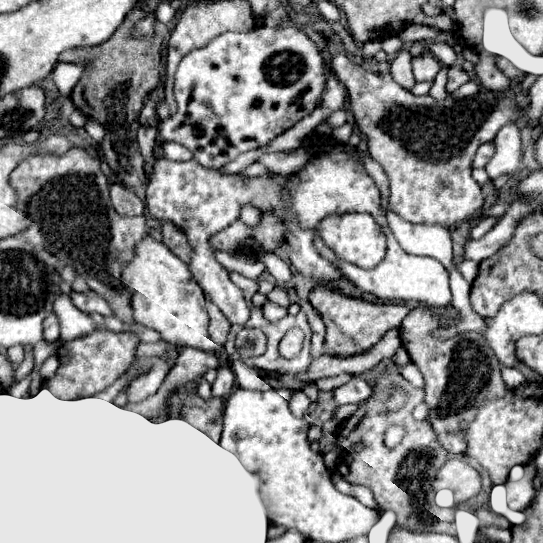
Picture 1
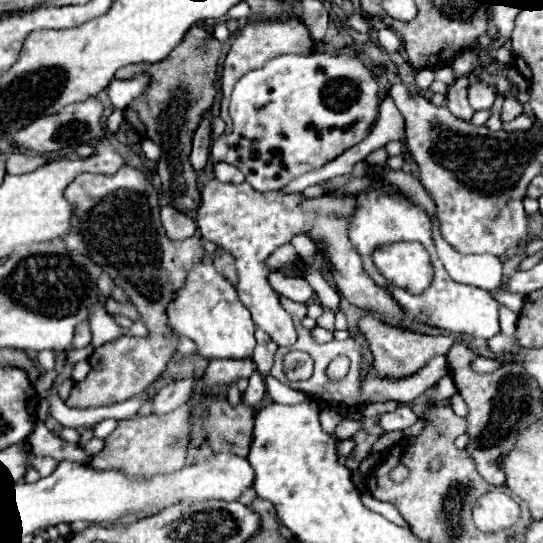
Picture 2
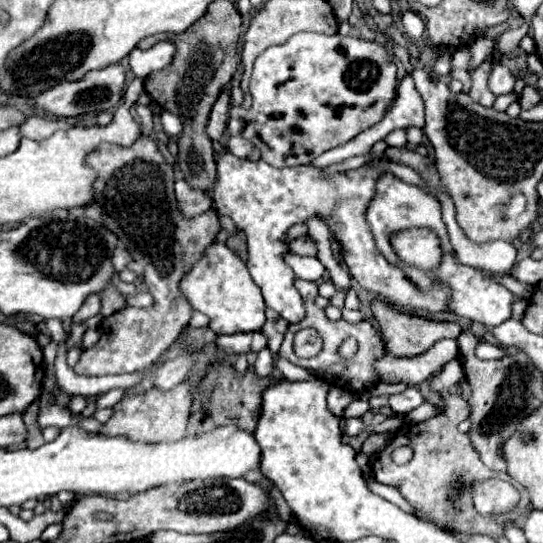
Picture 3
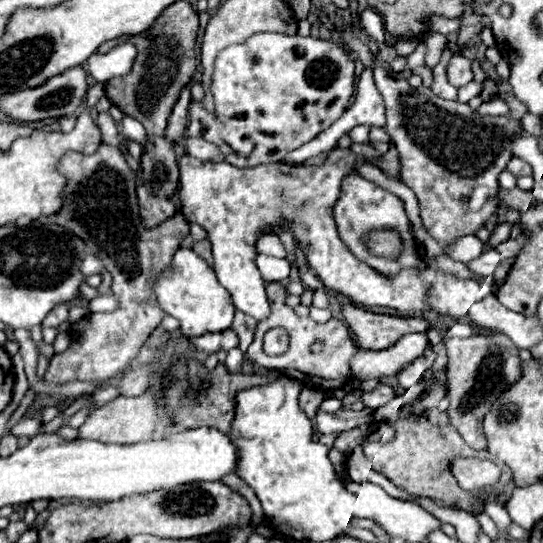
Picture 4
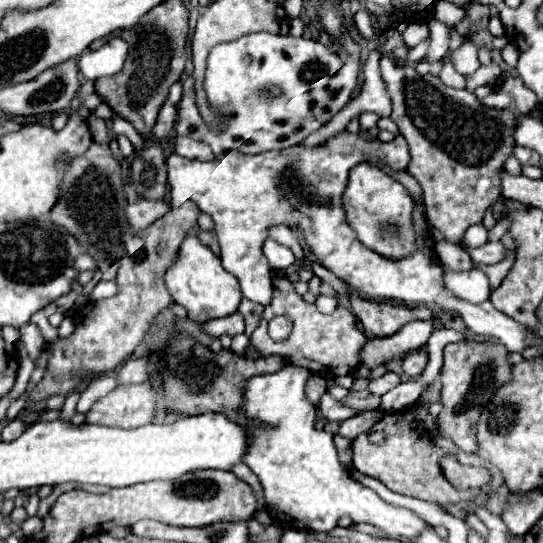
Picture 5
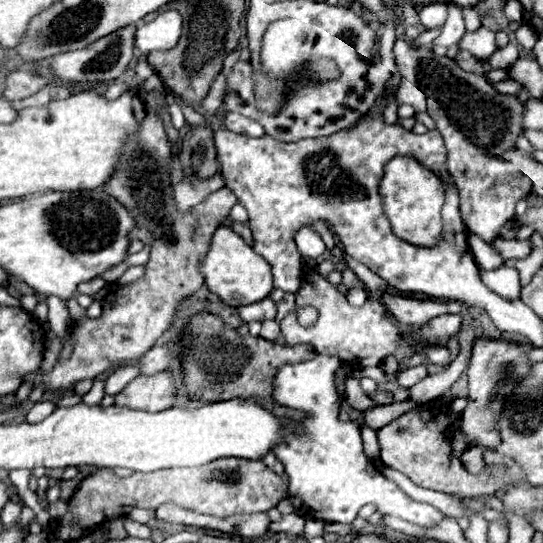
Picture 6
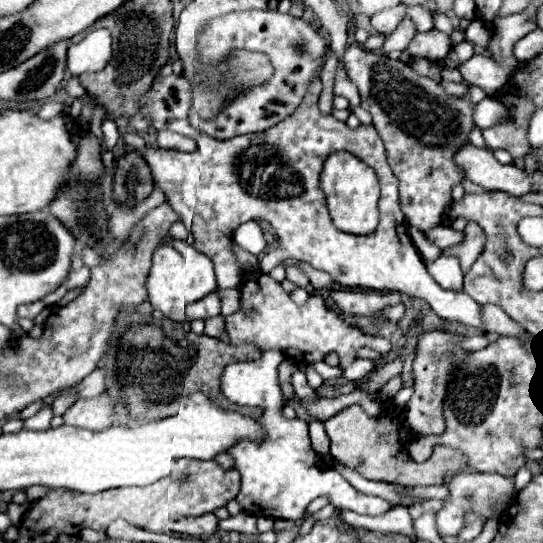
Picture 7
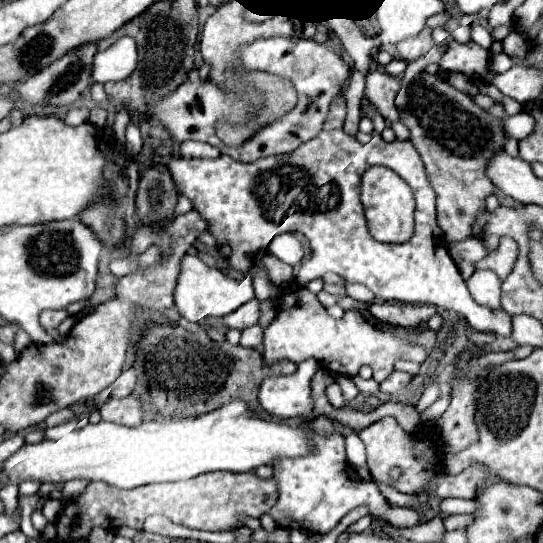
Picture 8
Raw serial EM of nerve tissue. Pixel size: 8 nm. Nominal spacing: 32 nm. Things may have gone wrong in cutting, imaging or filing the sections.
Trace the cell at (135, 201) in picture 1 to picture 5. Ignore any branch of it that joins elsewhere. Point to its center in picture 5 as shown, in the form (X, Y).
(142, 212)

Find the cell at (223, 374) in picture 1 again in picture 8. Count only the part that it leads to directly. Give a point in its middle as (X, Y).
(252, 338)

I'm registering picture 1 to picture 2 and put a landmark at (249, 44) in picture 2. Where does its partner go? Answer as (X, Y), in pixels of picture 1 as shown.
(191, 22)

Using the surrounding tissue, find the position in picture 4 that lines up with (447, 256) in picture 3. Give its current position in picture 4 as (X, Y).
(412, 252)

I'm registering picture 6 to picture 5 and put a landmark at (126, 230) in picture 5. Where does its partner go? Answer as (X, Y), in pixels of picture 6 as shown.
(175, 203)

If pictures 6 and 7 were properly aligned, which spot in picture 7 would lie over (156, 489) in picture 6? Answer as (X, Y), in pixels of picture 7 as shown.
(106, 508)

